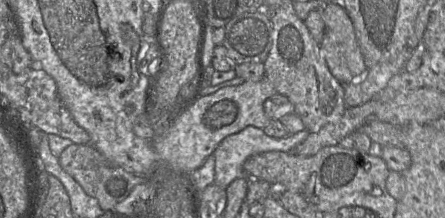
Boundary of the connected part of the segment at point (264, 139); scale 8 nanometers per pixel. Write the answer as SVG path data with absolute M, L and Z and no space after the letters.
M248 126L238 133L225 137L213 152L215 158L214 183L224 189L237 178L246 176L244 162L252 155L282 151L292 152L309 132L305 129L284 138L272 138L263 129Z

